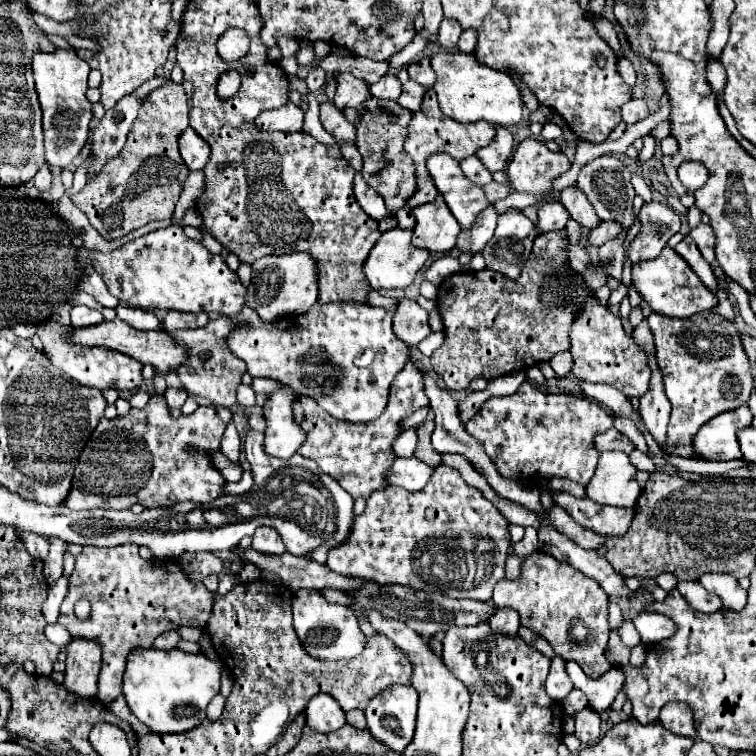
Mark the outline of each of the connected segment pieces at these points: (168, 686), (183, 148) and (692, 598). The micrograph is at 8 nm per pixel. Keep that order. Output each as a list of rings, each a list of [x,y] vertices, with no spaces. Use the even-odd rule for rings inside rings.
[[[178,648],[172,650],[134,650],[128,656],[122,692],[126,704],[152,732],[180,734],[206,718],[208,702],[220,692],[220,676],[224,662],[212,660],[206,654],[188,654]]]
[[[188,128],[180,136],[180,154],[190,170],[202,170],[210,158],[210,146],[192,128]]]
[[[678,582],[676,588],[696,612],[710,614],[722,610],[722,602],[714,594],[708,594],[700,582]]]

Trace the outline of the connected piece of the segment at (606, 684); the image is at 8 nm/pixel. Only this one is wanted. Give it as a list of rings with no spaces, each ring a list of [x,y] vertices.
[[[568,661],[566,670],[568,670],[568,676],[574,682],[574,686],[580,688],[588,696],[588,704],[596,712],[608,710],[624,684],[624,672],[622,672],[622,668],[616,668],[616,666],[612,666],[600,678],[588,678],[574,661]]]

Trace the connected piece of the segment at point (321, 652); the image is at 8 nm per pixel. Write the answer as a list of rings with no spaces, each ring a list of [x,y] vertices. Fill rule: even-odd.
[[[296,590],[292,598],[292,610],[294,610],[294,630],[302,642],[302,646],[320,660],[344,660],[360,654],[364,650],[366,636],[358,628],[358,620],[348,606],[332,604],[328,602],[320,592],[316,590]]]

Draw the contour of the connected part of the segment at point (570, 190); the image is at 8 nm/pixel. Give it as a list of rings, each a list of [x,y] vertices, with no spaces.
[[[568,186],[560,192],[560,202],[566,206],[566,210],[572,214],[576,222],[580,222],[586,228],[598,226],[600,220],[596,218],[596,212],[592,210],[592,204],[588,202],[586,194],[578,190],[578,186]]]

